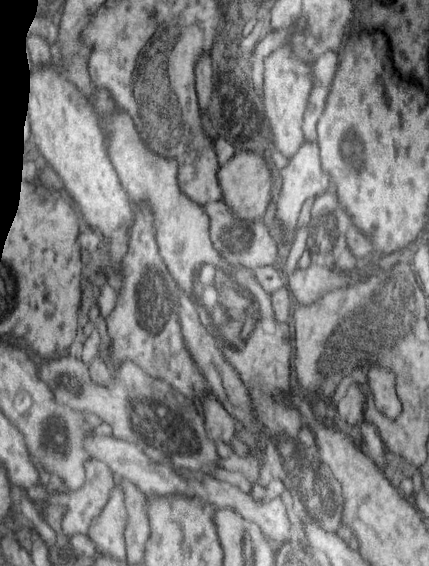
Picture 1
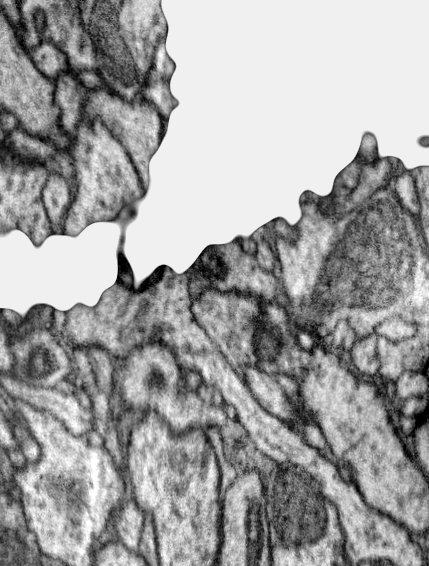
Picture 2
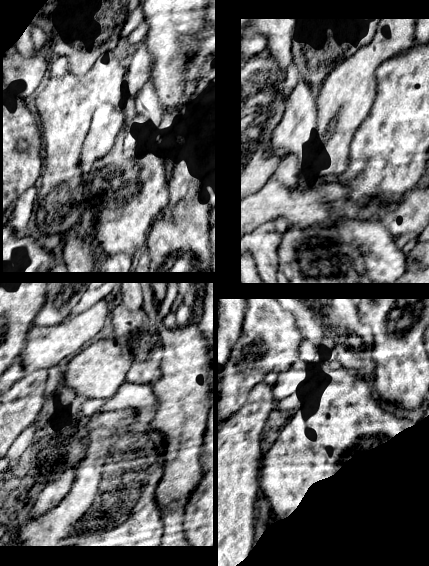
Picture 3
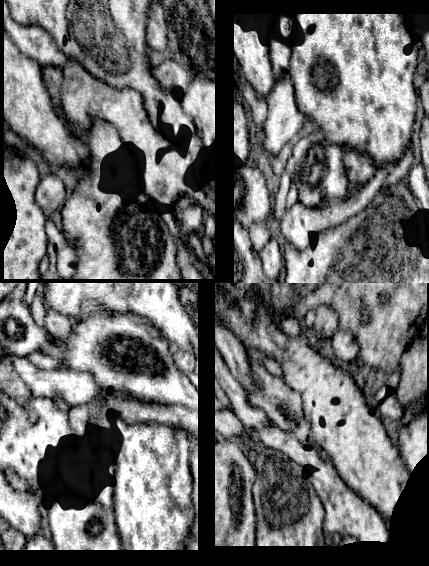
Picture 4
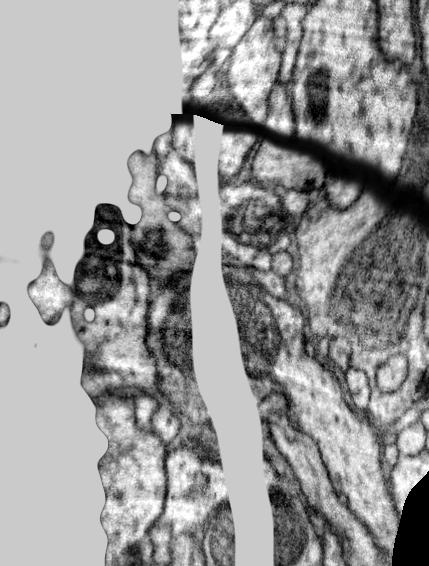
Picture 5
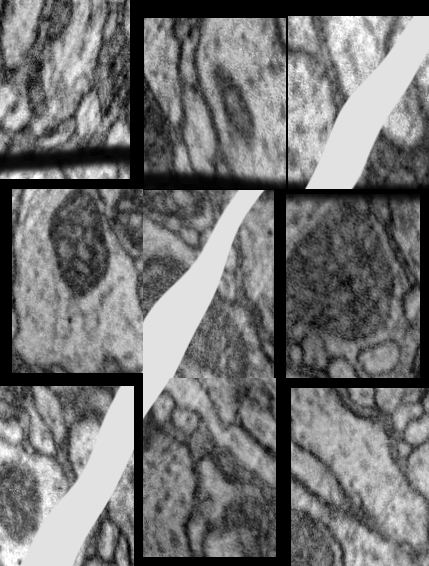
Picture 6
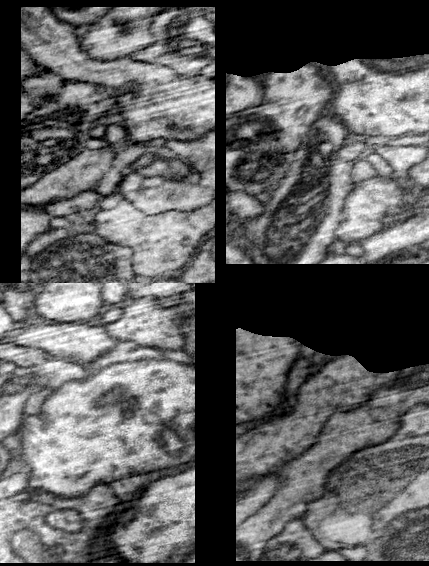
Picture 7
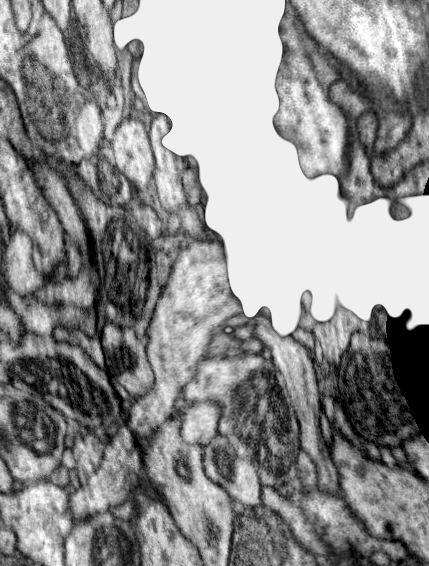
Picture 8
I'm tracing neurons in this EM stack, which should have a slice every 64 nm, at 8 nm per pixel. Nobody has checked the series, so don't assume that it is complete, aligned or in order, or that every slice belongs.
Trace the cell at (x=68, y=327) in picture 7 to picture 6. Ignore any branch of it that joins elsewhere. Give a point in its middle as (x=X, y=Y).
(x=199, y=136)

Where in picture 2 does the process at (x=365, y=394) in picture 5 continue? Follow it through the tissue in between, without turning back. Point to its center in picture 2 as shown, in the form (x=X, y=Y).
(x=366, y=360)

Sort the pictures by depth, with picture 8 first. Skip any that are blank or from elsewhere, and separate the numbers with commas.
8, 7, 3, 1, 4, 2, 6, 5

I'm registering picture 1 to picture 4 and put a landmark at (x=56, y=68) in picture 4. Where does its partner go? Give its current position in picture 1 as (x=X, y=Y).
(x=119, y=133)

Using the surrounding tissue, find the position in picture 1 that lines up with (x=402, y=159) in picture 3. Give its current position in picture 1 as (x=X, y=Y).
(x=170, y=552)

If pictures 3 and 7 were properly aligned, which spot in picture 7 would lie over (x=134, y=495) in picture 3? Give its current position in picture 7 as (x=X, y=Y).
(x=396, y=455)

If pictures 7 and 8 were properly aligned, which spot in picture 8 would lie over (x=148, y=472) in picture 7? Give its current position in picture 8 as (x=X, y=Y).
(x=311, y=57)

